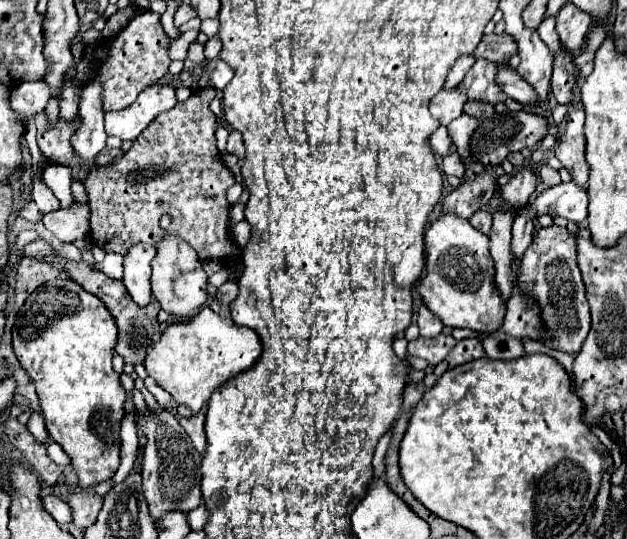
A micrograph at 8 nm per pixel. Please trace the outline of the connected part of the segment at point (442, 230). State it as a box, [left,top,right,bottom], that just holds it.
[417,214,505,334]

